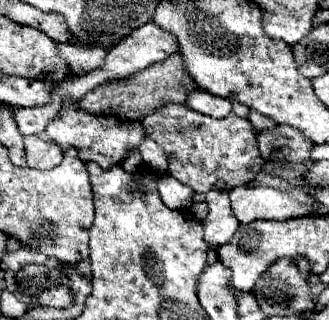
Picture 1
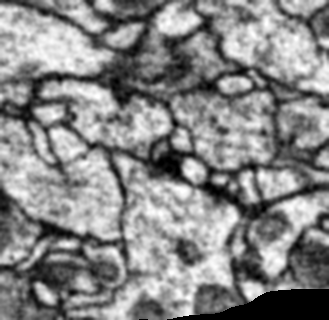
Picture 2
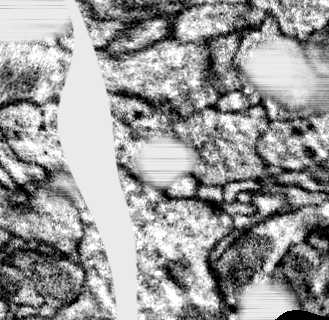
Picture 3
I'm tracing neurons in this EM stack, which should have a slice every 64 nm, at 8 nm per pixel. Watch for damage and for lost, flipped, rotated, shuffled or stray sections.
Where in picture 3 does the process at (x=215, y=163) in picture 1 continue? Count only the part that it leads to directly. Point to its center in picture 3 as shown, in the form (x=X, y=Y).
(x=218, y=144)

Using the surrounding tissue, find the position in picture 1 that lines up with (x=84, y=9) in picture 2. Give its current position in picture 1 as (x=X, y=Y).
(x=65, y=22)

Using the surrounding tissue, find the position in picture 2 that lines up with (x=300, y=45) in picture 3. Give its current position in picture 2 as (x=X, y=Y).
(x=302, y=23)

